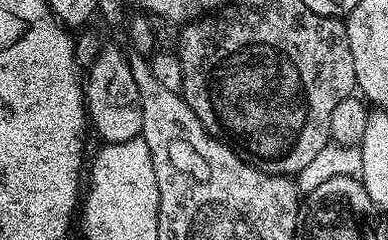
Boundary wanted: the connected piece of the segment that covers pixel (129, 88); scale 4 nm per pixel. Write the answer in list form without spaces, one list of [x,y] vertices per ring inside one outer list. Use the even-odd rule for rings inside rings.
[[[102,48],[93,63],[88,66],[83,81],[87,121],[105,143],[123,143],[141,136],[143,107],[139,103],[139,87],[131,75],[129,57],[117,49]]]

